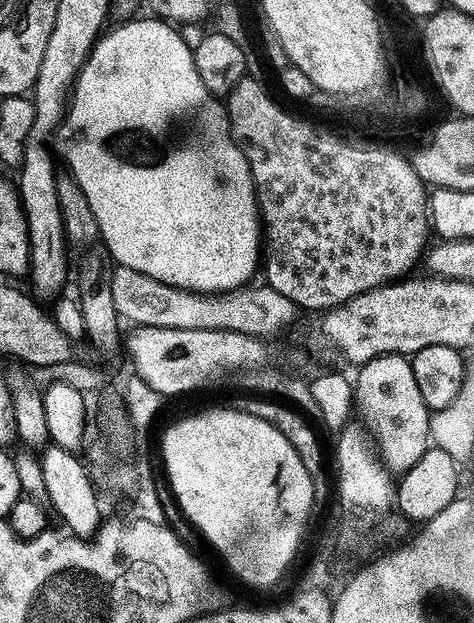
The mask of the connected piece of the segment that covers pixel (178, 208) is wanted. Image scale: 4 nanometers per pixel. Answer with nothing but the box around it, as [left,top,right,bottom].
[62,19,262,295]

